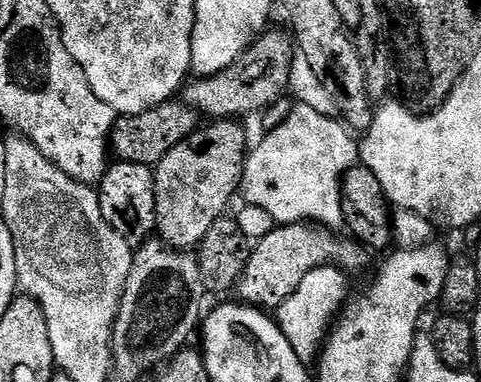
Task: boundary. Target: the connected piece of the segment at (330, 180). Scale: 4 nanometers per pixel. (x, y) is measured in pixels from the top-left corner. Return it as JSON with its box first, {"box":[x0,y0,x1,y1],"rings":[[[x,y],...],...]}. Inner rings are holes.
{"box":[239,104,358,230],"rings":[[[293,104],[288,118],[280,121],[260,142],[251,146],[244,158],[244,172],[240,177],[239,196],[254,207],[262,207],[271,215],[276,225],[311,223],[326,229],[339,230],[344,225],[340,183],[346,171],[358,164],[358,141],[343,120],[335,116],[319,114],[313,108]]]}

